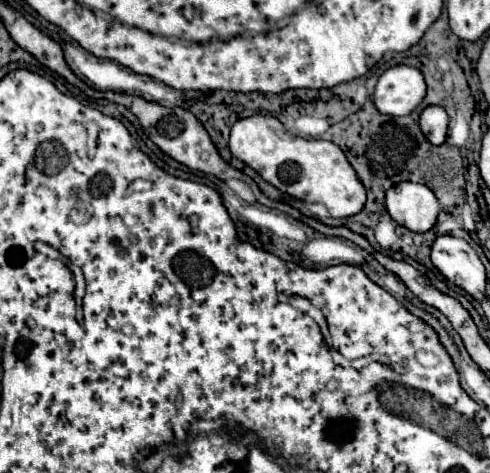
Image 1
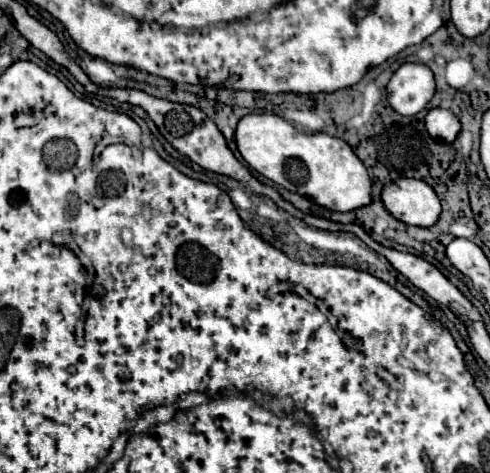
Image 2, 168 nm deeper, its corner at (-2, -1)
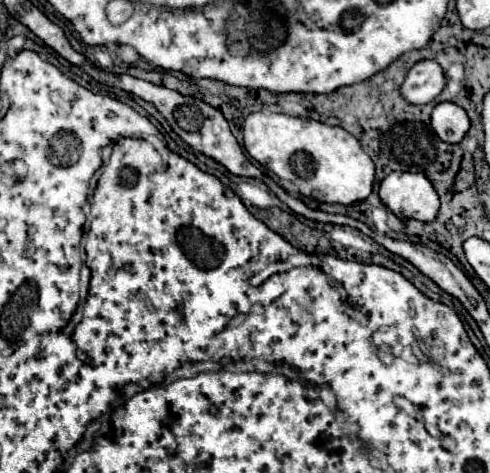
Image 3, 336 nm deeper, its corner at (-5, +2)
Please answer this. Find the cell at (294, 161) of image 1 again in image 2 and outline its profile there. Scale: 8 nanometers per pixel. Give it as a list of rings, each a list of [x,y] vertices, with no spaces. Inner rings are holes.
[[[250,113],[236,127],[236,145],[246,163],[280,187],[308,197],[330,211],[348,213],[370,203],[370,177],[362,161],[342,141],[326,133],[306,135],[278,115]]]

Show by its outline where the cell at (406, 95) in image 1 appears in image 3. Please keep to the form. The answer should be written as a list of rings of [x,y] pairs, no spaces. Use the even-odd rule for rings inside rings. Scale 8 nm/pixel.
[[[421,60],[409,72],[401,86],[401,94],[411,104],[427,104],[445,88],[443,68],[435,60]]]

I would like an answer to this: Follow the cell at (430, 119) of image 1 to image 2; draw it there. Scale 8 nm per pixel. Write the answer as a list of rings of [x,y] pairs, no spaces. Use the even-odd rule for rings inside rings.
[[[436,107],[426,113],[426,129],[434,139],[452,143],[460,131],[460,121],[452,111]]]

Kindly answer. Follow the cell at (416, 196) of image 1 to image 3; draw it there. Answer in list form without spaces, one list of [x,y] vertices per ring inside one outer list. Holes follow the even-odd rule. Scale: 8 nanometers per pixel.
[[[391,172],[381,182],[379,196],[381,196],[383,204],[401,220],[415,218],[415,220],[421,220],[421,222],[431,222],[437,216],[437,206],[439,206],[437,192],[431,186],[431,182],[419,172]]]

